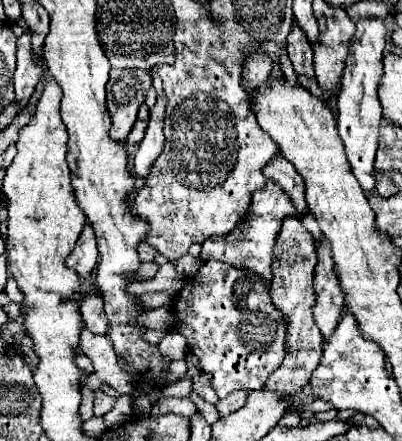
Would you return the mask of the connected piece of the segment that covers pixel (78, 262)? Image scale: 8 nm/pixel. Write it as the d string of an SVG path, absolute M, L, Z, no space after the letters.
M92 223L84 225L84 231L76 243L76 249L68 257L68 265L78 271L80 277L86 277L98 261L98 249L96 249L96 235L92 233Z

